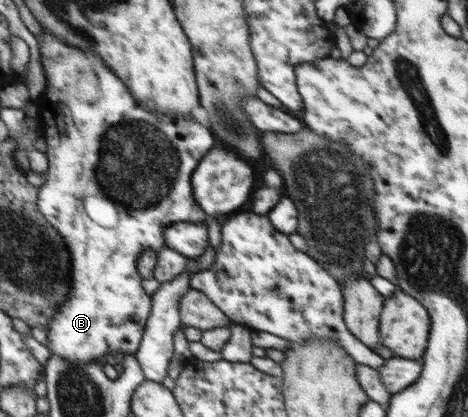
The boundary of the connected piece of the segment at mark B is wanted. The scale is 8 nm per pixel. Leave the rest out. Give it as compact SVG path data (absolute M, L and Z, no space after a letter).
M43 28L43 41L38 40L41 60L45 78L47 80L46 89L38 98L39 116L42 119L42 129L45 141L47 142L47 151L45 155L49 160L46 183L39 188L37 198L38 210L42 212L44 218L54 230L60 233L62 240L66 242L68 248L69 263L71 264L70 282L71 288L67 299L59 306L59 310L54 313L48 326L48 351L54 358L68 360L72 364L86 364L86 362L98 362L105 359L110 354L135 354L138 351L140 341L145 331L146 321L151 311L151 296L146 294L142 288L142 278L138 273L137 263L140 254L146 250L154 250L158 253L166 247L164 243L165 230L175 223L204 223L208 216L202 212L202 208L195 201L193 186L191 183L192 173L198 166L202 157L214 146L214 136L210 134L211 130L204 127L193 116L189 118L172 118L173 114L152 114L144 110L137 104L135 98L129 93L124 82L118 75L114 76L96 54L84 52L79 48L74 48L68 42L62 42L61 38L54 36L49 30Z

